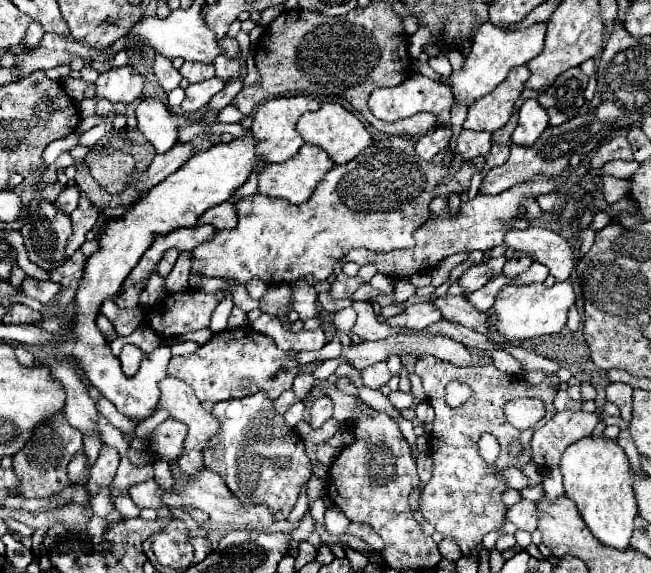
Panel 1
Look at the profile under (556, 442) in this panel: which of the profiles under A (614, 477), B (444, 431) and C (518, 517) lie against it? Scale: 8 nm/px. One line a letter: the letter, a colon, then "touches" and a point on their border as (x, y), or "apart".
A: touches (572, 444)
B: touches (533, 435)
C: apart

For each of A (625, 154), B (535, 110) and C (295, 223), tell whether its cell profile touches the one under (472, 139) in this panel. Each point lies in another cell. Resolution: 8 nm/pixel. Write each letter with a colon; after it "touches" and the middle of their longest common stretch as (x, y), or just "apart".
A: apart
B: apart
C: touches (473, 158)

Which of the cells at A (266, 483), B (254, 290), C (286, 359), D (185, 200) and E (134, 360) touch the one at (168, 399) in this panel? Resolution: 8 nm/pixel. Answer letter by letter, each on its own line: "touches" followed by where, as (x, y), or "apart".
A: touches (218, 430)
B: apart
C: touches (187, 384)
D: touches (160, 391)
E: apart

